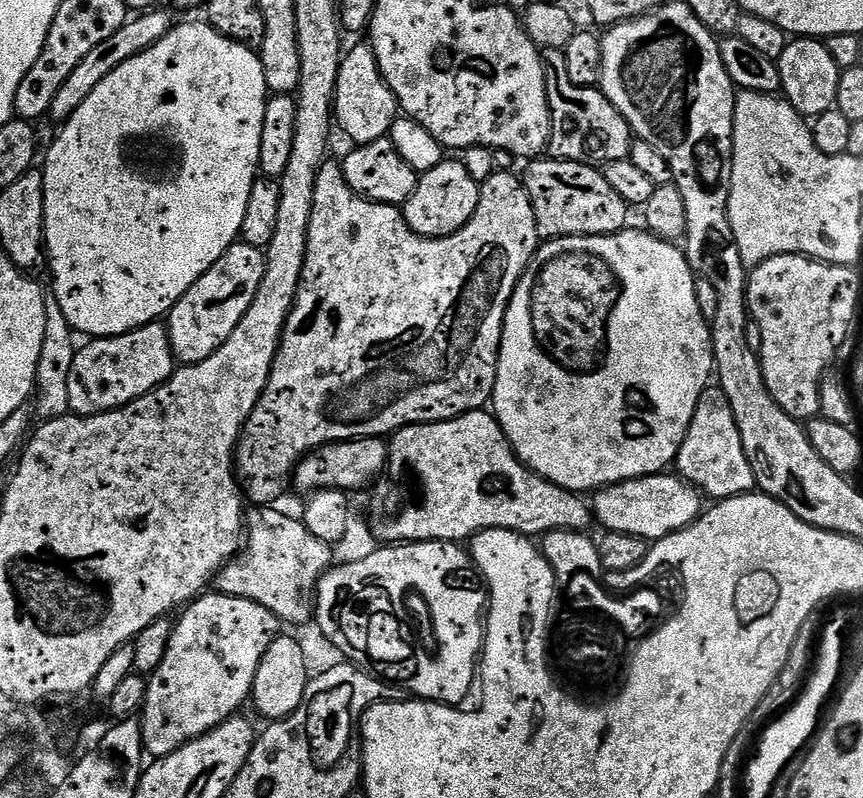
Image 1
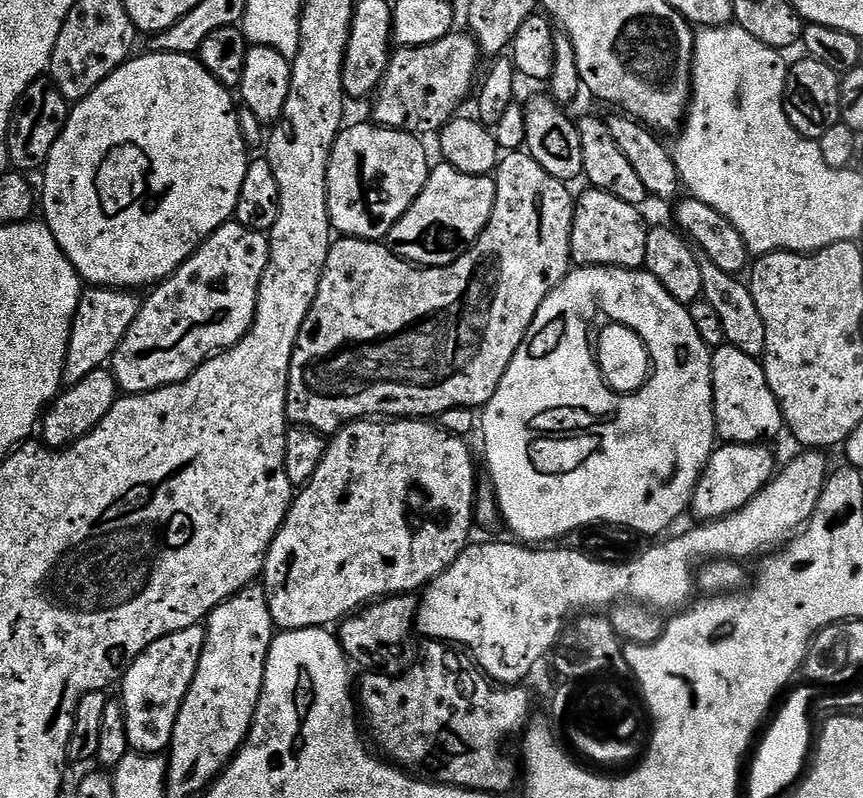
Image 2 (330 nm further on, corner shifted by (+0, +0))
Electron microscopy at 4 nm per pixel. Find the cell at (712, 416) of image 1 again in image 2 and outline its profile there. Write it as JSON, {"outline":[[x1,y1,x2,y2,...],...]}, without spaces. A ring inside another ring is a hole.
{"outline":[[721,346,712,352,712,405,714,406,714,418,716,419,716,435,721,441,730,444,759,444,761,442,772,442,776,435,781,431,785,431,786,425,784,416,780,412,780,403,774,398,774,394,770,390,770,386,766,382,766,374,764,373,764,365,757,357,742,354,742,350,731,346]]}

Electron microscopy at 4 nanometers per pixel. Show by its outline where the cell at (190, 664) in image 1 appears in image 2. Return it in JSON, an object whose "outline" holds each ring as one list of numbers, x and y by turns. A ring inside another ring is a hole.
{"outline":[[203,623,186,626,186,630,178,630,174,634,158,638,158,642,154,642,124,669,122,683,119,685,119,699,122,701,126,718,128,746,132,752,158,756,169,751,176,719,194,682,194,674,200,668,207,637]]}

